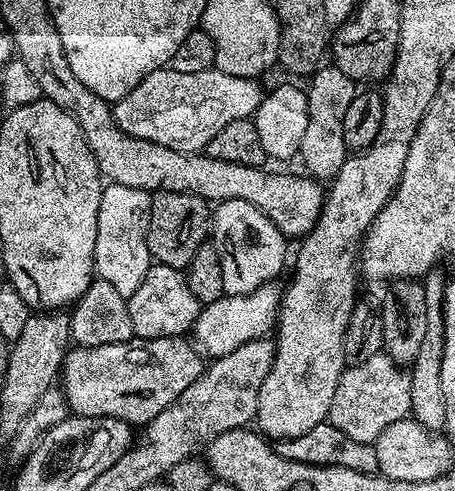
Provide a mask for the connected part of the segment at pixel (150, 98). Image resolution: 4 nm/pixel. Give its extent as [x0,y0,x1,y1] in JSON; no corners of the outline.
[114,66,265,154]

